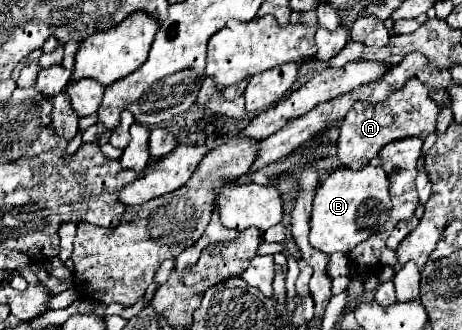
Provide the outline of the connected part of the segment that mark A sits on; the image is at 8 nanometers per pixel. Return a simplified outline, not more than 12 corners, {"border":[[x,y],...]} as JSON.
{"border":[[409,78],[381,104],[347,112],[337,156],[361,170],[385,144],[425,138],[437,104]]}

